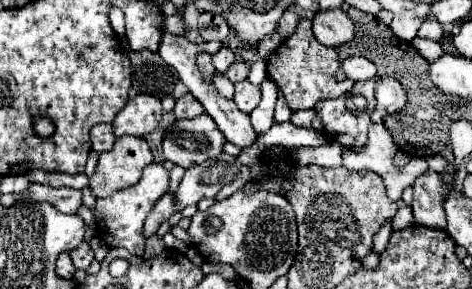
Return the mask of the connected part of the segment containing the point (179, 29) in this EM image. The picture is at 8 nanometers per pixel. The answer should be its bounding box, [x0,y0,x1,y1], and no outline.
[164,17,186,35]

